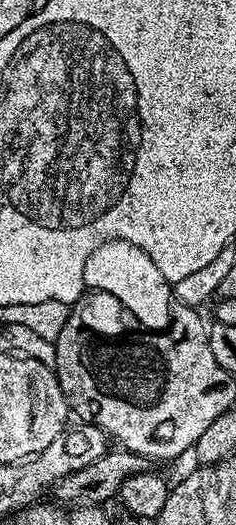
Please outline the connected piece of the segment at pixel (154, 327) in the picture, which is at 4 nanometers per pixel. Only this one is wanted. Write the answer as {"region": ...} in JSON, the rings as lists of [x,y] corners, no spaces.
{"region":[[[109,240],[92,252],[84,266],[86,289],[101,291],[117,298],[123,307],[137,319],[138,325],[146,331],[164,331],[172,320],[173,295],[172,284],[158,270],[157,263],[141,247],[126,240]]]}

